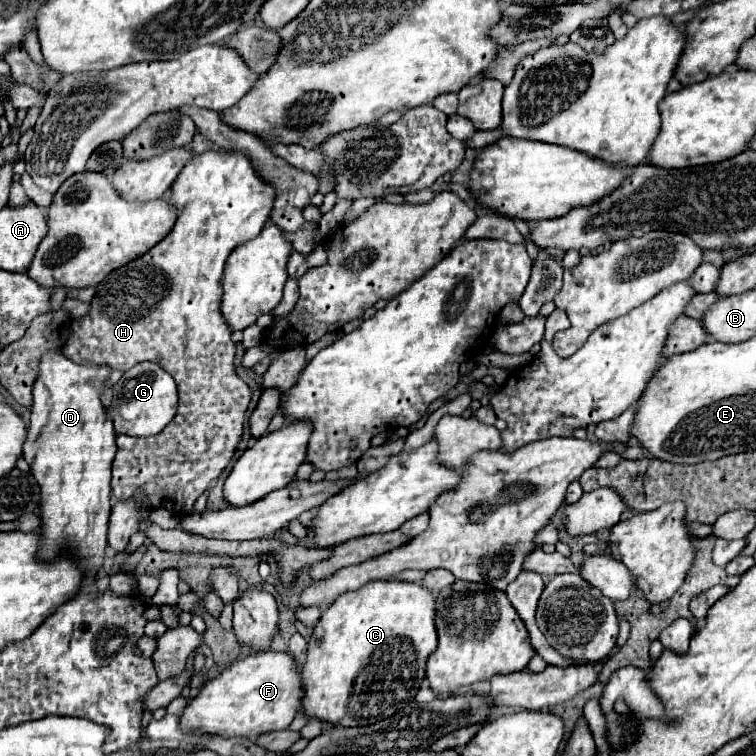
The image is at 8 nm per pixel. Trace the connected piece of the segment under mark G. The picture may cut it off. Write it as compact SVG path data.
M142 362L130 368L114 386L114 406L106 408L110 418L114 420L116 434L130 434L130 436L152 436L166 428L178 410L178 394L174 378L164 372L158 364Z

